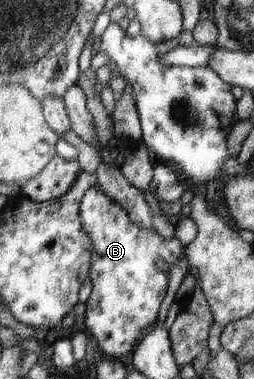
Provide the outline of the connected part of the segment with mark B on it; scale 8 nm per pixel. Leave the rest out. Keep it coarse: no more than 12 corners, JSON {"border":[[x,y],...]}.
{"border":[[98,185],[85,328],[128,361],[156,324],[185,247],[134,223]]}

